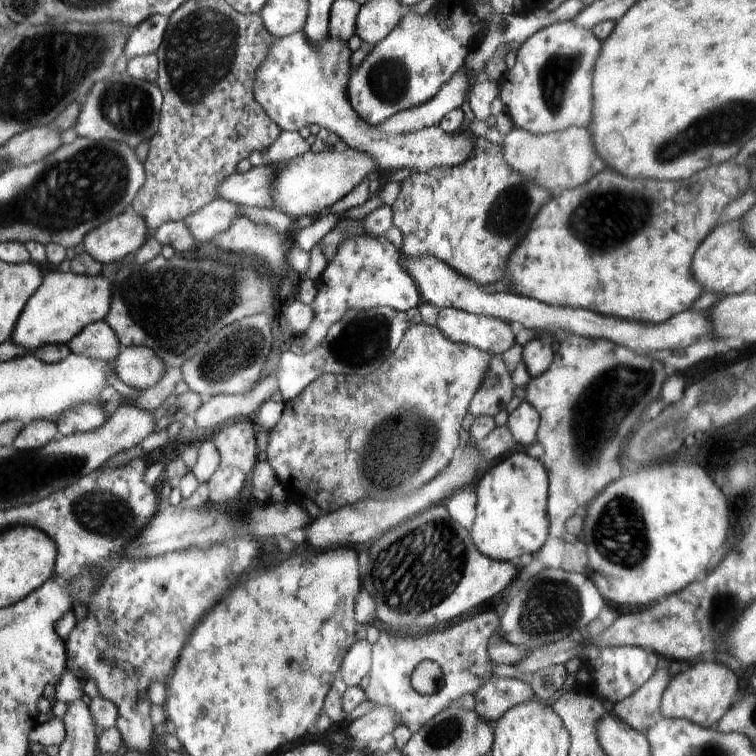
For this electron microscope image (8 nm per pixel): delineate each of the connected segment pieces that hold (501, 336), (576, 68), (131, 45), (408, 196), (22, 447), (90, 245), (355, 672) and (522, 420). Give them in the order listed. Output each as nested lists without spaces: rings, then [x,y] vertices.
[[[439,309],[436,326],[446,340],[475,346],[491,355],[503,354],[515,344],[515,332],[511,324],[460,309]]]
[[[571,20],[556,22],[538,30],[525,40],[516,54],[516,64],[499,80],[499,94],[516,127],[532,134],[550,134],[572,126],[587,128],[592,120],[592,70],[600,54],[601,42],[592,29],[576,26]]]
[[[154,15],[146,18],[136,28],[132,28],[132,34],[130,34],[123,50],[125,56],[134,58],[134,56],[155,53],[158,46],[162,44],[166,24],[168,24],[168,17]]]
[[[484,137],[474,139],[474,154],[452,168],[432,168],[430,172],[411,174],[400,183],[400,192],[392,203],[393,228],[403,236],[403,259],[434,256],[453,268],[458,274],[474,280],[480,286],[502,280],[506,260],[516,246],[524,240],[532,221],[552,194],[546,188],[532,184],[520,172],[512,170],[502,154],[502,147]]]
[[[35,420],[22,427],[20,434],[16,436],[12,447],[20,451],[32,451],[42,449],[44,445],[59,437],[56,423],[47,420]]]
[[[131,210],[124,211],[92,229],[84,237],[83,244],[85,251],[94,260],[100,264],[110,264],[122,260],[130,252],[137,252],[148,240],[147,232],[144,218]]]
[[[358,639],[342,659],[339,672],[348,687],[355,687],[369,674],[371,666],[372,645],[366,639]]]
[[[521,400],[518,407],[509,414],[507,427],[514,436],[514,440],[528,448],[538,443],[539,426],[538,411],[526,400]]]

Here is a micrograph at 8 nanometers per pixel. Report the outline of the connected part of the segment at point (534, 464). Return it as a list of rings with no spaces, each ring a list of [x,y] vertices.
[[[514,453],[510,457],[502,460],[497,466],[494,466],[490,472],[483,472],[480,478],[473,483],[478,498],[476,507],[476,520],[470,530],[472,542],[476,550],[492,560],[502,562],[517,562],[522,554],[532,554],[536,556],[542,548],[549,534],[548,518],[548,491],[549,480],[546,469],[538,459],[531,457],[528,453]]]

